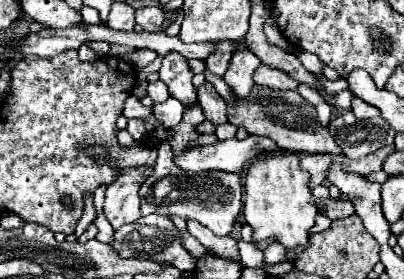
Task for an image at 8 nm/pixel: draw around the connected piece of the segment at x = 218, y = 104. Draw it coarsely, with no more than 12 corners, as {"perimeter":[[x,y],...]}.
{"perimeter":[[211,83],[197,91],[197,103],[215,127],[227,123],[227,103]]}

